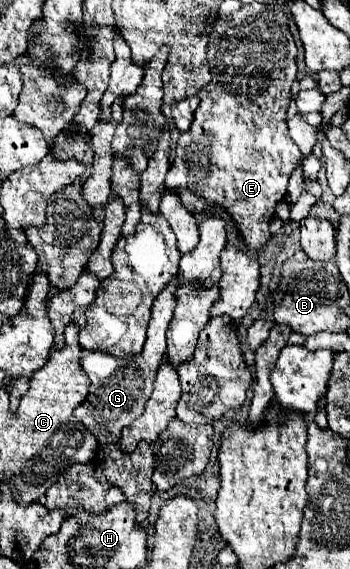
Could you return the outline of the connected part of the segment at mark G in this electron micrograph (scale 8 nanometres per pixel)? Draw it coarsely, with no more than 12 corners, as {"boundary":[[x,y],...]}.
{"boundary":[[179,276],[153,302],[143,352],[113,358],[83,350],[91,378],[75,418],[103,444],[143,414]]}

